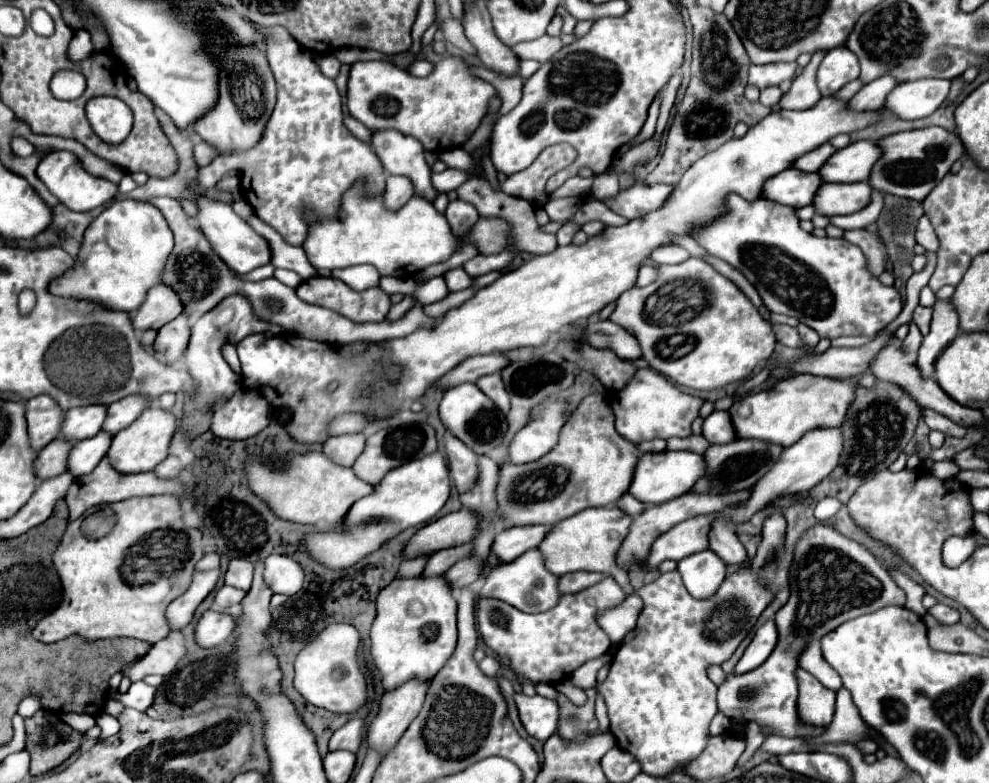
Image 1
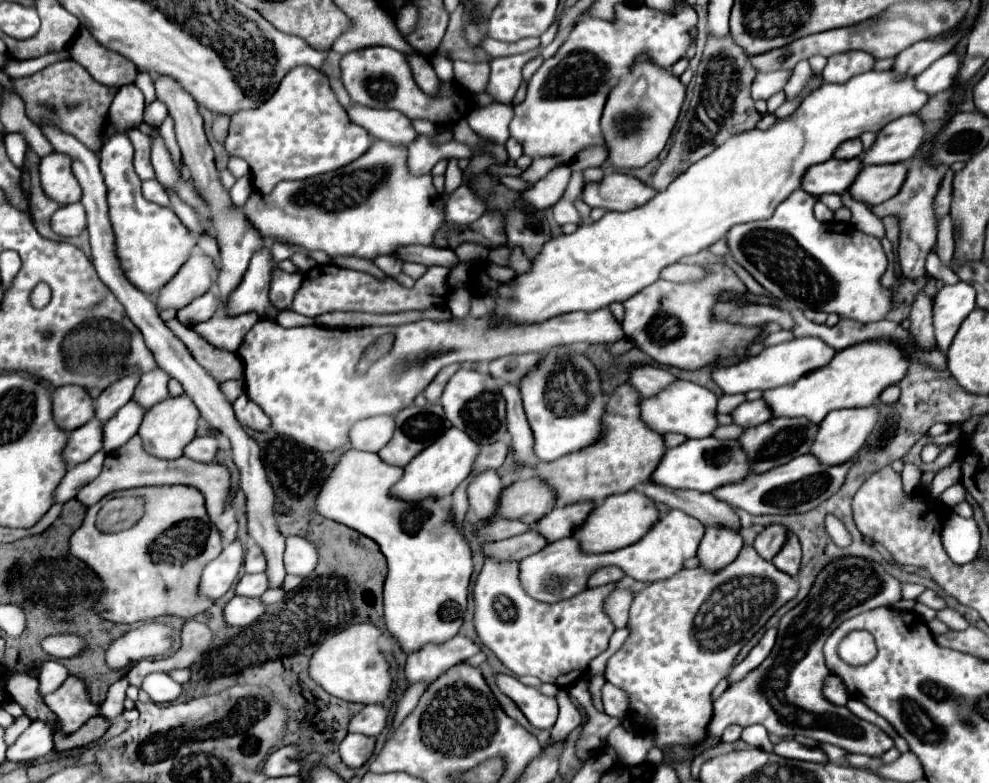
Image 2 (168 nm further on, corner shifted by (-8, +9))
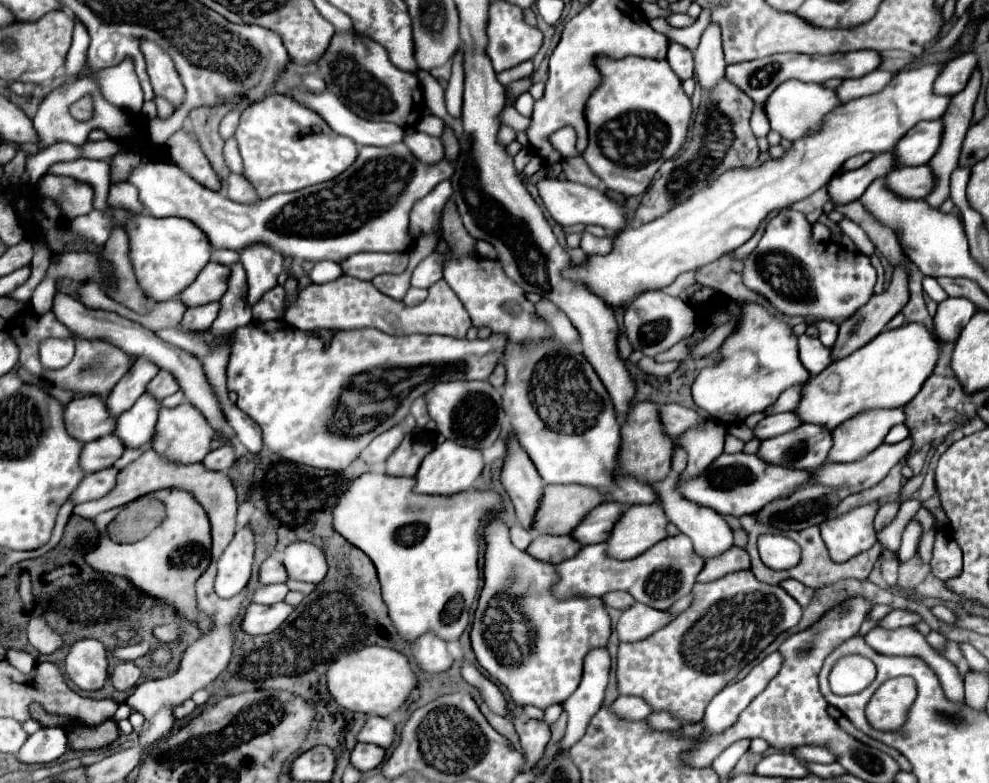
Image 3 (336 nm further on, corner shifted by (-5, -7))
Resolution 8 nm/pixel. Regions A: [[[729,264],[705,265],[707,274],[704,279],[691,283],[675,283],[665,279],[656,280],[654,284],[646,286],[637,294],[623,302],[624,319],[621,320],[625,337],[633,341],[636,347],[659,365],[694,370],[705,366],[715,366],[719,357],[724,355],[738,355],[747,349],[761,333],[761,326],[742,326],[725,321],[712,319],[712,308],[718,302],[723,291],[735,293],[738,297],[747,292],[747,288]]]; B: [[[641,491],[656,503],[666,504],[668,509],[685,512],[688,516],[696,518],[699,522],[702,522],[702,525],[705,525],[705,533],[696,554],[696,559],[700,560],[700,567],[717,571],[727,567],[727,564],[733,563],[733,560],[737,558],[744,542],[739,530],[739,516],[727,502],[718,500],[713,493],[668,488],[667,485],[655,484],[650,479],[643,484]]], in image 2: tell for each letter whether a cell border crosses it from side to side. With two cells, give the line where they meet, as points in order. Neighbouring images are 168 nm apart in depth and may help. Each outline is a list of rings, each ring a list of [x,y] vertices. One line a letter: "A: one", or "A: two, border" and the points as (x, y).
A: one
B: two, border (705, 526), (723, 523), (738, 529)

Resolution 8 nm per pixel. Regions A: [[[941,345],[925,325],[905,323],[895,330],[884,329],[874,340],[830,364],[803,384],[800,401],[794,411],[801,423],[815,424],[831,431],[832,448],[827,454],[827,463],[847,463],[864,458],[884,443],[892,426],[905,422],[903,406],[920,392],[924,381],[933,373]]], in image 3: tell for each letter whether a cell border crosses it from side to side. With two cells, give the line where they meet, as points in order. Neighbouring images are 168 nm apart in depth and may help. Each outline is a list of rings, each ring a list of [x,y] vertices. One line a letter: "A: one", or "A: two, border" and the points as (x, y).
A: two, border (902, 408), (866, 410), (846, 419), (831, 431)

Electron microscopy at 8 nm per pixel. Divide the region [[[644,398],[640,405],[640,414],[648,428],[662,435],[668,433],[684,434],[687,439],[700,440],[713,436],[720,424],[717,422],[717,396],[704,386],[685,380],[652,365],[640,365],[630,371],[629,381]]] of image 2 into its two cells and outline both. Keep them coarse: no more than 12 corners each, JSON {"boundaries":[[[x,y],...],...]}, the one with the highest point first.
{"boundaries":[[[652,365],[630,371],[628,383],[642,398],[658,396],[677,380]],[[678,379],[644,398],[640,414],[662,435],[713,436],[717,396]]]}

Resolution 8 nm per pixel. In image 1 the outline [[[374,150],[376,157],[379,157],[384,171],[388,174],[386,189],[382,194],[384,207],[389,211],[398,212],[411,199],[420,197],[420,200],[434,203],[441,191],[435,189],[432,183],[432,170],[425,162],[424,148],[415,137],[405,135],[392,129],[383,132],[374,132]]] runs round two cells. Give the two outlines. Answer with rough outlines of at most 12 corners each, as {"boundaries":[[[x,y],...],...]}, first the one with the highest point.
{"boundaries":[[[392,129],[374,132],[384,171],[411,180],[413,196],[434,203],[424,148]],[[388,175],[384,207],[398,212],[413,197],[411,180]]]}

